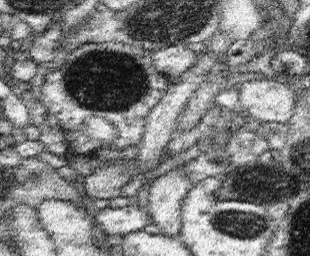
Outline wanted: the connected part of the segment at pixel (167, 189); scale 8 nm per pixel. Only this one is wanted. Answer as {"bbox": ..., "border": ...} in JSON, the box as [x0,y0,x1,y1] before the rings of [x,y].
{"bbox":[147,165,194,238],"border":[[[184,165],[172,169],[166,174],[151,180],[149,187],[151,190],[149,191],[149,204],[147,209],[149,215],[151,215],[152,224],[159,227],[162,235],[180,238],[180,230],[182,227],[181,209],[183,209],[185,200],[187,199],[191,189],[194,187],[192,181],[187,177]]]}

